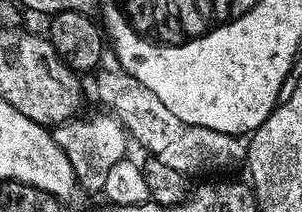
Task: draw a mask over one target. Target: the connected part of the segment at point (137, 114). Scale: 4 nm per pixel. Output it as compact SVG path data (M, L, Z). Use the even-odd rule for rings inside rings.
M102 68L95 75L97 75L94 82L96 94L99 100L108 107L105 109L117 118L133 141L135 139L149 151L147 153L153 159L190 178L245 163L248 146L241 137L185 123L182 118L169 110L152 90L119 68L112 68L112 70Z

